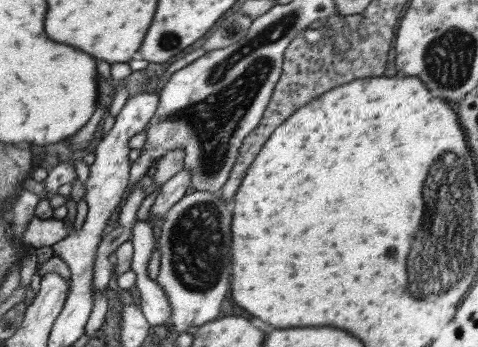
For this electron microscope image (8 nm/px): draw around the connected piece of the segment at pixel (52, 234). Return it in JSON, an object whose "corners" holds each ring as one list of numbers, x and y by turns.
{"corners":[[33,217,25,232,22,241,25,244,39,248,42,246,53,246,70,235,73,230,66,228,66,222,63,219,54,219,54,217,43,220]]}

